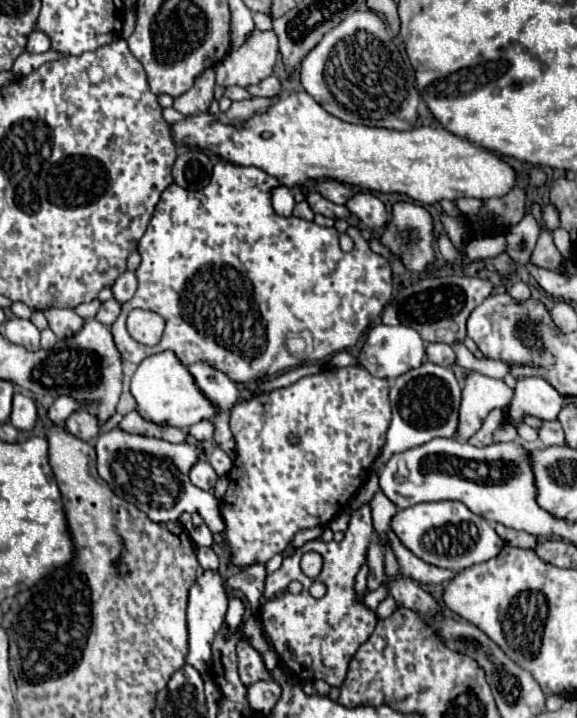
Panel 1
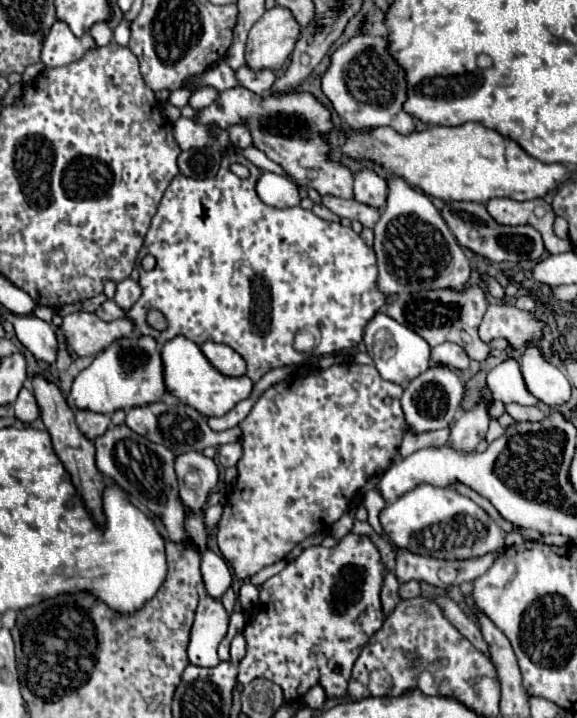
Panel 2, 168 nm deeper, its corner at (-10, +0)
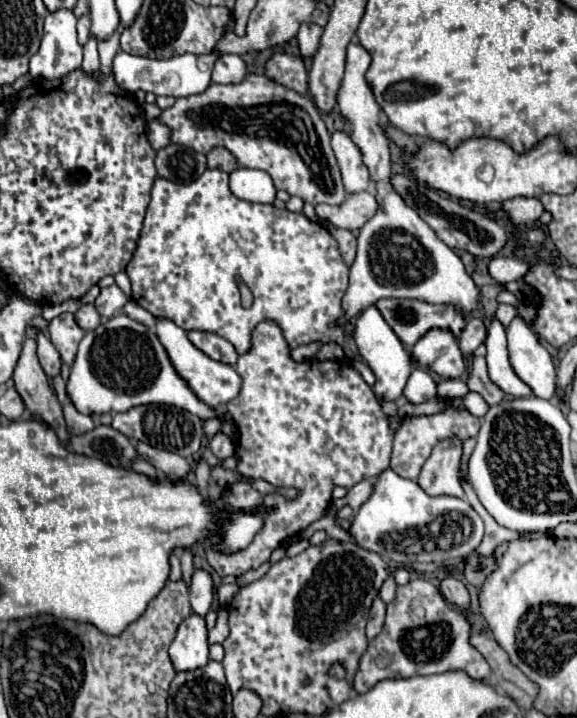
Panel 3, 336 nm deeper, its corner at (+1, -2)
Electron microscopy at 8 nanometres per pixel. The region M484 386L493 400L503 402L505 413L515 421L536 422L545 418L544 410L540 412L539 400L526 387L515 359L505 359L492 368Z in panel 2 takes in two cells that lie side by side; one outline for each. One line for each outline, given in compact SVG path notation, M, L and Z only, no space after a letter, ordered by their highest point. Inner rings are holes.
M505 359L492 368L485 377L484 386L493 400L503 404L540 406L539 400L526 387L520 364L515 359Z
M518 403L503 404L504 411L515 421L536 422L545 418L545 412L540 412L540 406L522 406Z

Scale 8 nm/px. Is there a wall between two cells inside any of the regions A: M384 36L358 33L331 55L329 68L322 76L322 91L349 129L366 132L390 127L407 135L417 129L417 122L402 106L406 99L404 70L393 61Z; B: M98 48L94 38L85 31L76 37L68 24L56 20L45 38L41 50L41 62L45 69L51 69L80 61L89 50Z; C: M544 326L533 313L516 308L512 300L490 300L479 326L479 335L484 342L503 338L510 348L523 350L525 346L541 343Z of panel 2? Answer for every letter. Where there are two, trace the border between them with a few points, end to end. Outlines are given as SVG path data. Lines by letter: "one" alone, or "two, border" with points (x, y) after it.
A: one
B: one
C: one

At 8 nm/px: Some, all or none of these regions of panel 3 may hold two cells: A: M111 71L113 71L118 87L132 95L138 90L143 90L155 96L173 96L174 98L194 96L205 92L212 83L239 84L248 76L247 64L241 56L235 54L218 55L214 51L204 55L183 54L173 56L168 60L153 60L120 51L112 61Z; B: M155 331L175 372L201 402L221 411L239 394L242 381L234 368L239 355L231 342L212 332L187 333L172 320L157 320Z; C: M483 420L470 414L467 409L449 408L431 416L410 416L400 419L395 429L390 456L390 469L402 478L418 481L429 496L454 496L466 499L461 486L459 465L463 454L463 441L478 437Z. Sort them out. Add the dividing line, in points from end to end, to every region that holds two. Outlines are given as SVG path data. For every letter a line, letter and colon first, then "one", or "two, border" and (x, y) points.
A: two, border (218, 55), (212, 67), (212, 82)
B: two, border (188, 333), (188, 339), (205, 354), (212, 359), (234, 366)
C: two, border (462, 441), (456, 435), (441, 439), (432, 448), (421, 466), (418, 480)

